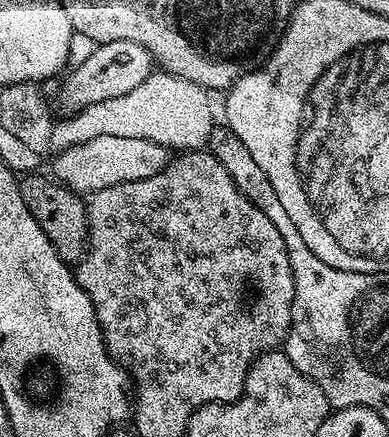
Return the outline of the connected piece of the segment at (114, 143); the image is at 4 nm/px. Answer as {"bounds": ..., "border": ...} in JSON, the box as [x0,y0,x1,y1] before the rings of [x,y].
{"bounds":[51,136,170,196],"border":[[[94,136],[94,140],[86,140],[82,144],[59,151],[55,158],[51,163],[51,173],[56,181],[63,186],[69,186],[81,196],[91,196],[114,184],[126,184],[158,176],[158,172],[162,172],[169,164],[170,151],[167,146],[145,138]]]}

